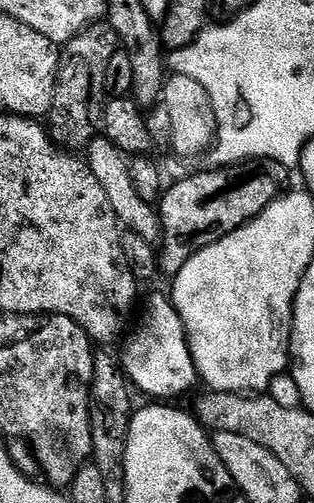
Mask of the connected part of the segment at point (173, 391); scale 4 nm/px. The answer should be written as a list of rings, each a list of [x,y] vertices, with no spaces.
[[[167,293],[149,296],[148,303],[144,306],[144,315],[141,316],[136,331],[134,330],[135,326],[126,338],[128,343],[124,346],[122,369],[129,383],[148,397],[145,399],[176,400],[172,398],[180,398],[198,386],[196,365],[190,356],[188,337]]]

